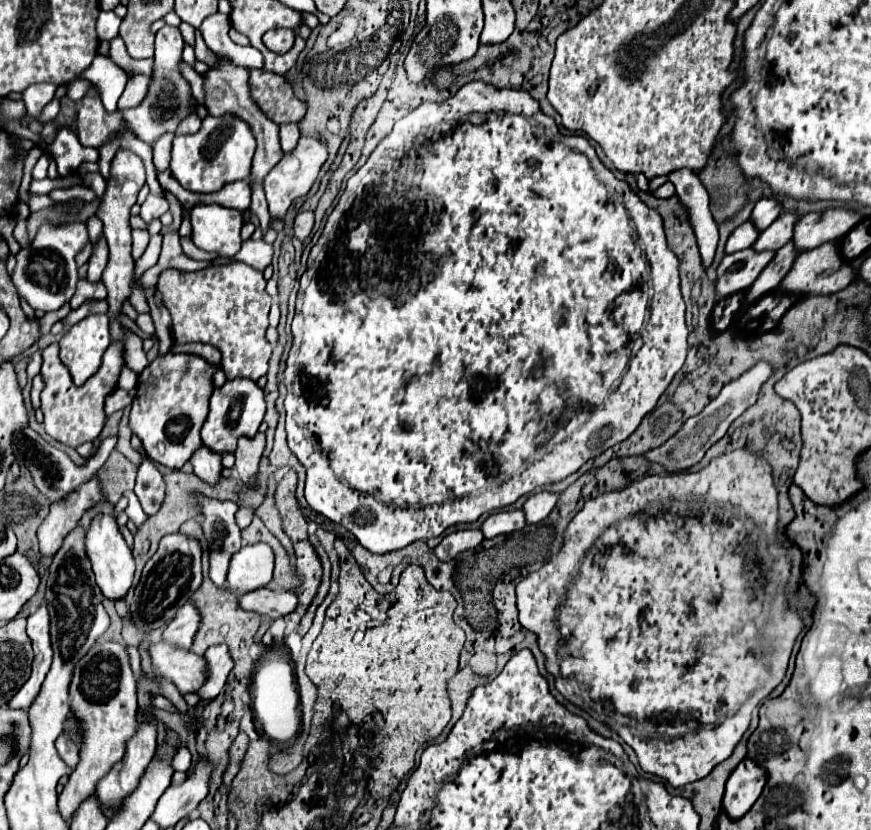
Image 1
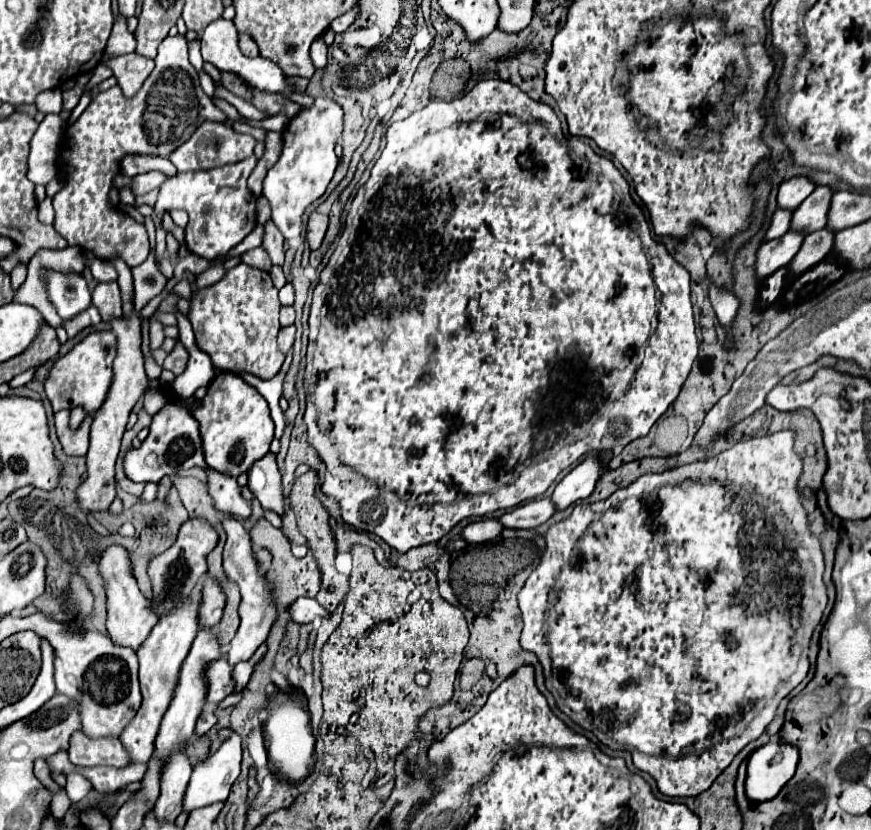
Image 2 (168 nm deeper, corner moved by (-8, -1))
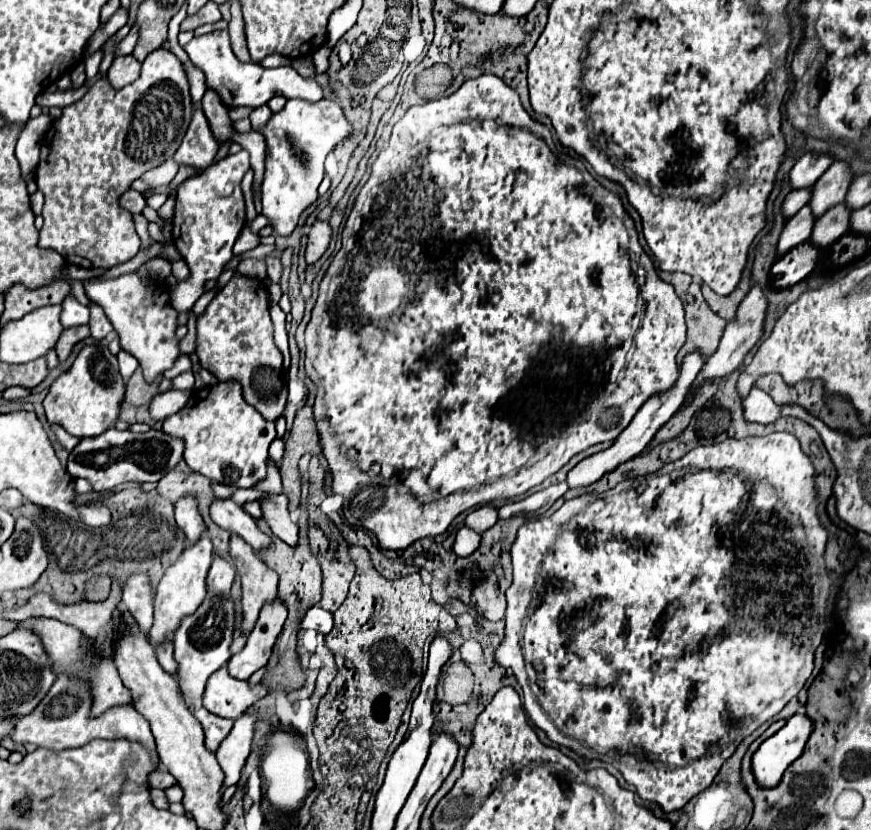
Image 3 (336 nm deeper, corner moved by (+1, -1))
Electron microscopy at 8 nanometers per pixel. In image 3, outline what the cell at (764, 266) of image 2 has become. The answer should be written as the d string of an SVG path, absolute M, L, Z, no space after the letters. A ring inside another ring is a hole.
M803 207L797 215L793 215L793 219L789 219L779 235L779 243L777 243L777 257L785 255L785 251L791 251L793 247L797 247L799 243L807 241L811 235L811 227L815 223L815 217L811 213L809 207Z

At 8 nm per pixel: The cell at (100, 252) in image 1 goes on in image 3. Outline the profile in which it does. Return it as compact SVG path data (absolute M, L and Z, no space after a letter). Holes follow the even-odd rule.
M89 303L91 309L91 319L89 319L89 327L91 327L91 337L93 339L103 339L107 337L107 333L113 331L113 325L109 323L105 311L101 307L97 307L97 303Z

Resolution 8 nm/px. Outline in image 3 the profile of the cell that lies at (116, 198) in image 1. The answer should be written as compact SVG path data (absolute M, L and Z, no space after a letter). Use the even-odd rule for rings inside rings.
M169 159L169 161L165 161L163 165L159 165L159 167L151 169L151 171L145 171L145 173L141 175L141 179L143 179L149 187L169 185L169 181L177 175L177 169L179 169L179 165L177 165L173 159Z

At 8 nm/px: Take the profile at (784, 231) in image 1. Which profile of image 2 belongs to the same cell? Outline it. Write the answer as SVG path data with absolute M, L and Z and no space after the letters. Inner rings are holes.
M818 185L812 191L812 195L806 201L802 201L800 207L796 207L790 229L796 229L796 231L806 229L806 233L812 233L826 227L832 195L834 191L828 185Z

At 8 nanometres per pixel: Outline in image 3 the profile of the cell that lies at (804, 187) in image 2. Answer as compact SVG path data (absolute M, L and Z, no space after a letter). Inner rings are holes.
M813 153L803 155L795 163L791 173L789 173L791 187L793 189L807 189L807 187L811 187L825 173L825 169L829 165L831 165L831 157L827 157L827 155L813 155Z

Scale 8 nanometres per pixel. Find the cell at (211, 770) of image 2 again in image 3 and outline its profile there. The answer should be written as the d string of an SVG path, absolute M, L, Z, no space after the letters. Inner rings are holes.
M241 715L231 733L223 739L223 743L217 747L215 755L217 761L225 773L223 787L231 787L239 781L241 769L245 765L247 755L251 753L251 739L253 739L253 729L255 729L255 715Z

